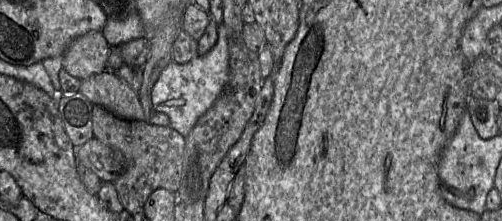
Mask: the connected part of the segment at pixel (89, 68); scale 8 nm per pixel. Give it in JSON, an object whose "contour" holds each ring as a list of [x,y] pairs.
{"contour":[[[89,31],[74,39],[63,54],[63,69],[83,80],[107,69],[111,46],[100,31]]]}

